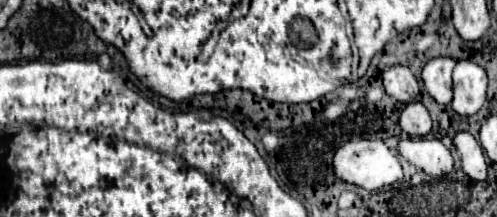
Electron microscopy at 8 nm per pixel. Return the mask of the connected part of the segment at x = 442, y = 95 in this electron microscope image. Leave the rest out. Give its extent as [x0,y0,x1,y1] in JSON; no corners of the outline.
[422,58,456,104]

